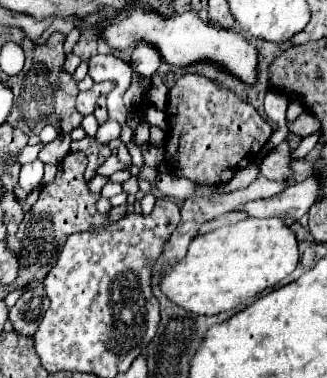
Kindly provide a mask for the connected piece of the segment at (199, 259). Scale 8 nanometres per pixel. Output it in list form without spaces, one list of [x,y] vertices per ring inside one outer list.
[[[245,219],[235,225],[219,227],[211,233],[197,235],[191,241],[185,259],[175,267],[165,269],[159,285],[161,285],[163,293],[173,303],[181,305],[183,309],[199,313],[199,315],[215,315],[215,313],[233,309],[241,303],[255,299],[261,291],[273,287],[275,283],[285,279],[287,275],[291,275],[295,271],[297,263],[299,263],[297,237],[281,219]]]

